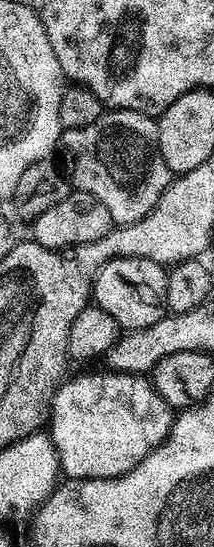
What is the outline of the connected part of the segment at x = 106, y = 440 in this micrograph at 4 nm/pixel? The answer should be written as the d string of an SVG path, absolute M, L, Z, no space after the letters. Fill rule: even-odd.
M102 371L103 373L91 373L75 381L68 380L55 390L55 399L51 402L51 412L49 414L49 436L55 443L56 449L59 450L59 468L62 476L67 479L89 479L90 481L100 481L106 477L121 477L134 469L143 460L159 448L164 441L171 435L173 426L173 410L170 405L161 399L161 395L151 384L146 376L136 375L133 373L113 373Z

